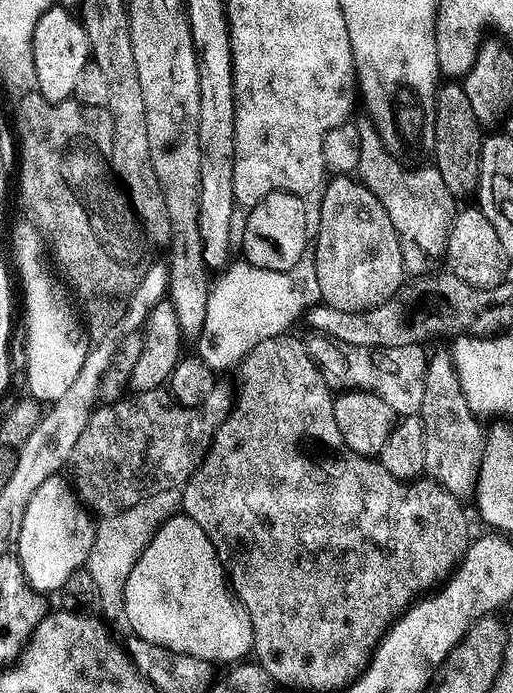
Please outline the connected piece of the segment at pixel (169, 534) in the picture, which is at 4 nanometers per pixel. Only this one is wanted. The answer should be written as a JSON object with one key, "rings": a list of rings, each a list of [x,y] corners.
{"rings":[[[176,514],[165,519],[153,531],[126,578],[123,600],[124,616],[142,639],[160,648],[169,648],[180,656],[197,656],[209,662],[240,660],[244,655],[248,656],[253,647],[252,628],[228,583],[224,566],[200,525],[195,524],[187,514]]]}

